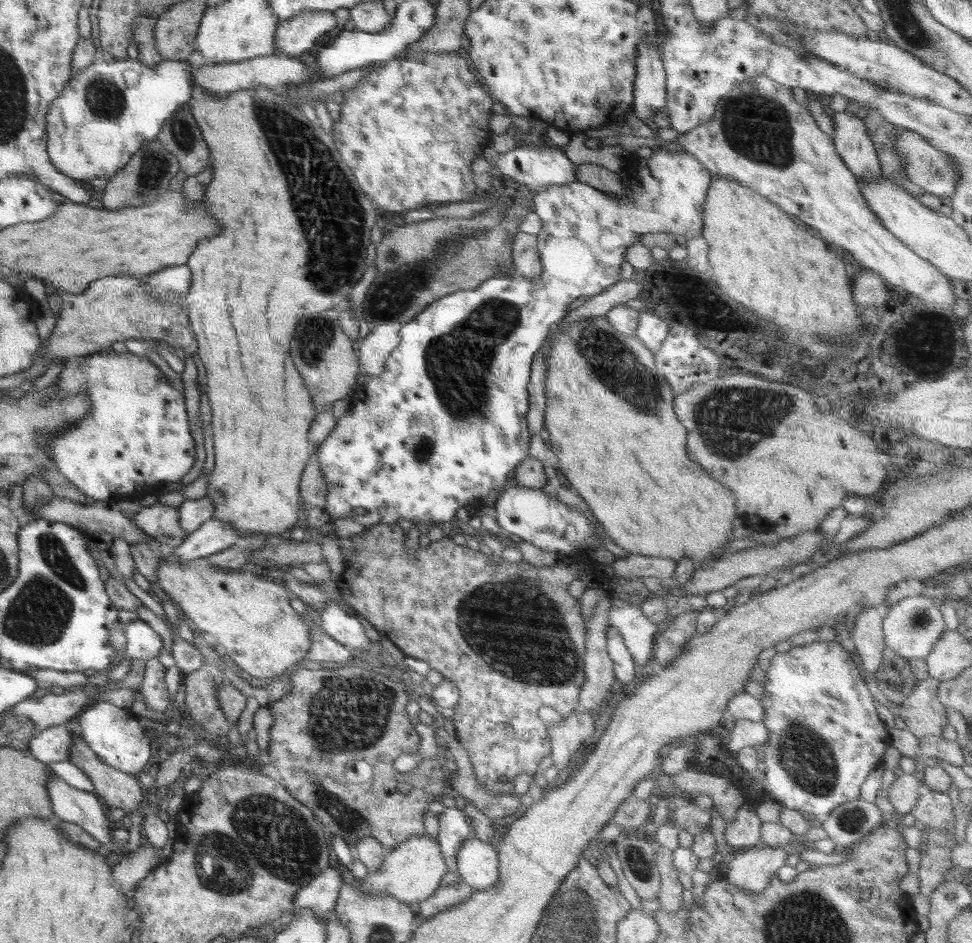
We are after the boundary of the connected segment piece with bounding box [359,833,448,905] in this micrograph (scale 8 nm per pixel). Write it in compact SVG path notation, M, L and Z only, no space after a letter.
M425 833L410 836L406 842L398 844L388 853L382 866L376 872L368 872L359 884L366 894L386 894L410 905L426 900L439 887L447 872L448 866L442 858L440 842Z

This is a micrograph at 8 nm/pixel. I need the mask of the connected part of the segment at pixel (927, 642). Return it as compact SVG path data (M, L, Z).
M927 591L894 603L883 618L885 645L906 660L924 659L947 630L938 603Z

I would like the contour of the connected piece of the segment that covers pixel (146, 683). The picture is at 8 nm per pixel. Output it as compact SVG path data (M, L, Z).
M160 653L146 661L145 675L140 685L140 693L143 696L146 708L150 712L164 713L172 698L164 682L166 668L160 663L159 655Z

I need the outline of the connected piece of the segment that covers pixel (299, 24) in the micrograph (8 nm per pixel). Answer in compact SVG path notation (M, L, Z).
M330 11L308 12L291 20L279 22L274 37L273 52L299 58L306 50L316 47L318 38L338 25Z

